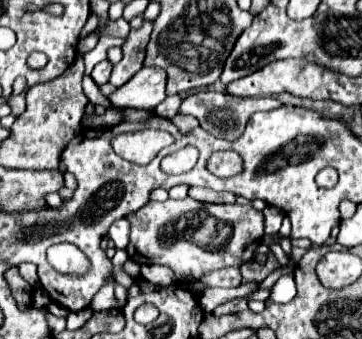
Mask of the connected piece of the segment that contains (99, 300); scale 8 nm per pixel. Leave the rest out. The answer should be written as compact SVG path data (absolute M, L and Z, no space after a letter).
M116 281L108 283L95 294L90 304L93 311L108 311L121 308L114 294L116 284Z

